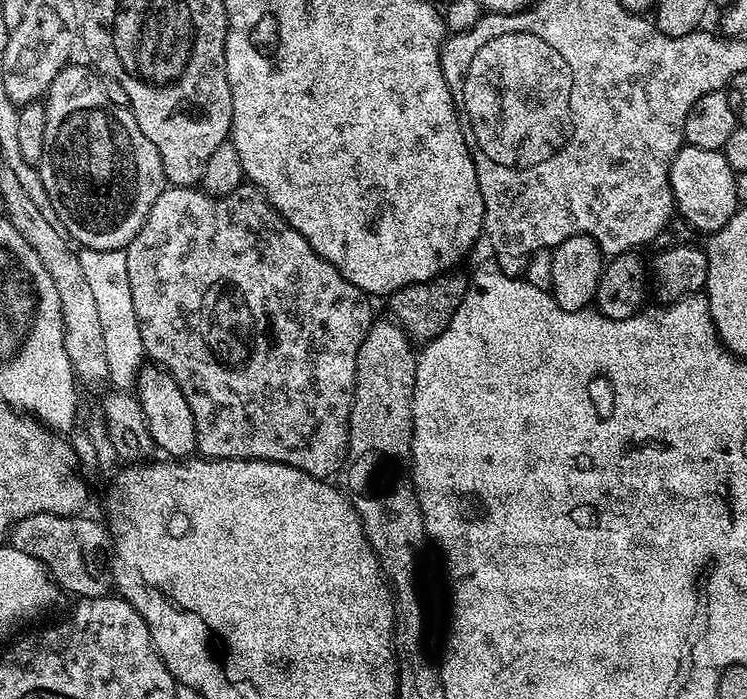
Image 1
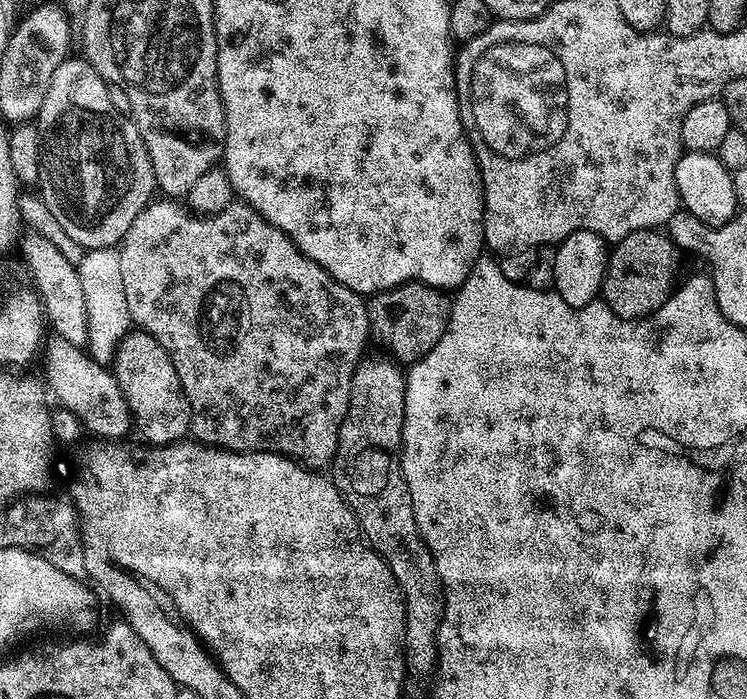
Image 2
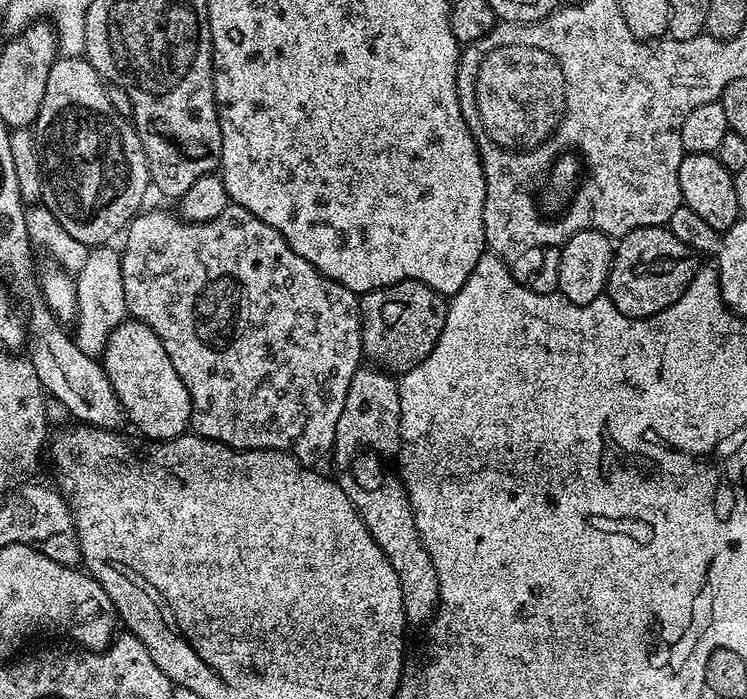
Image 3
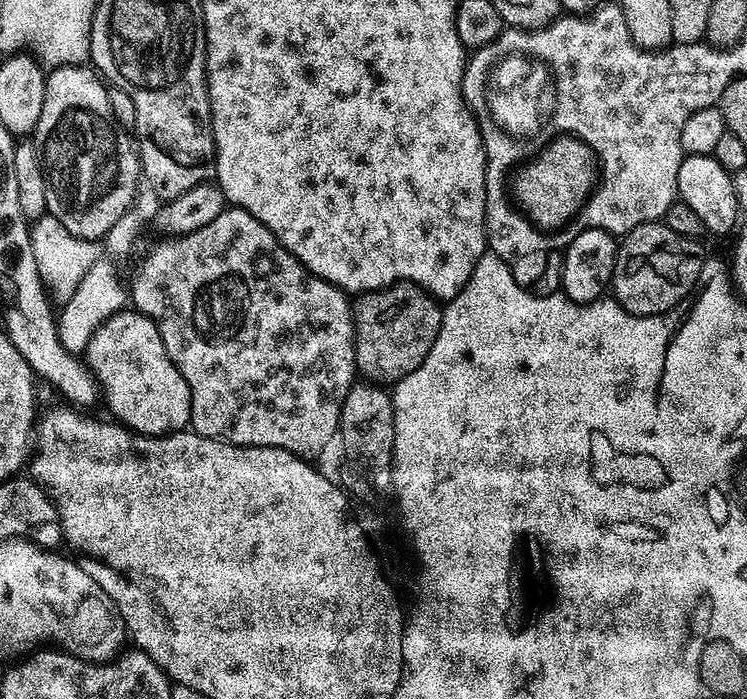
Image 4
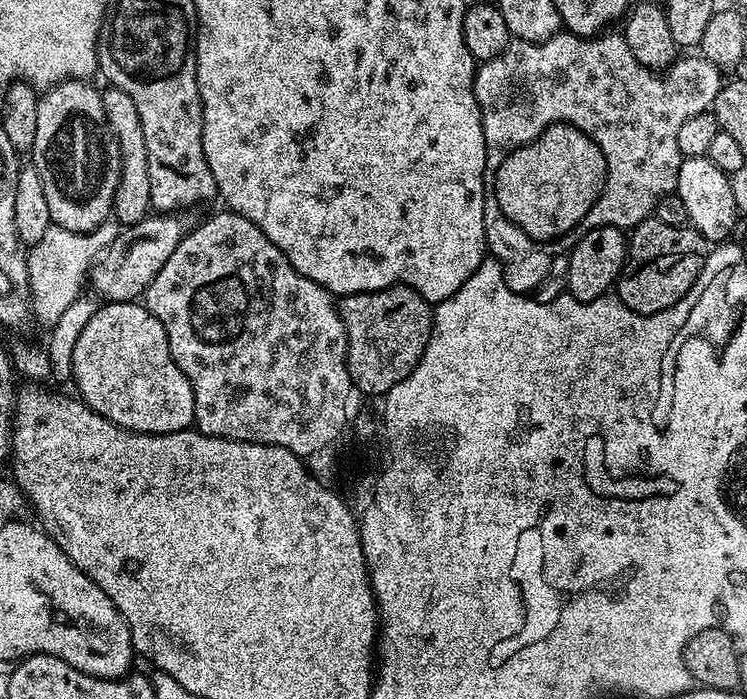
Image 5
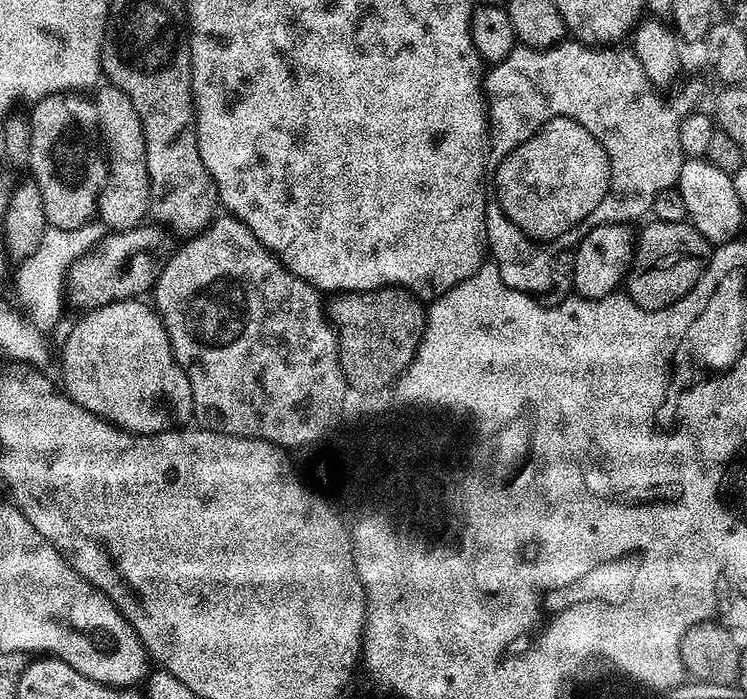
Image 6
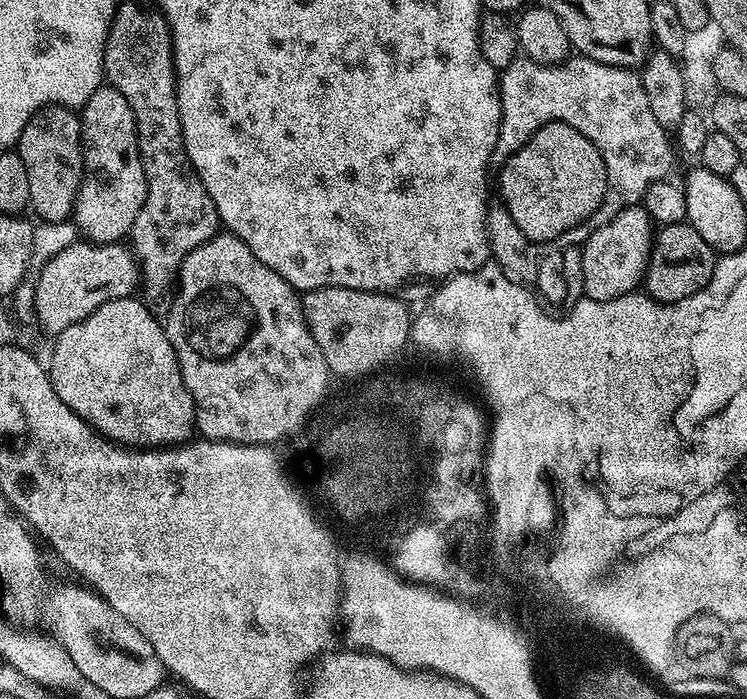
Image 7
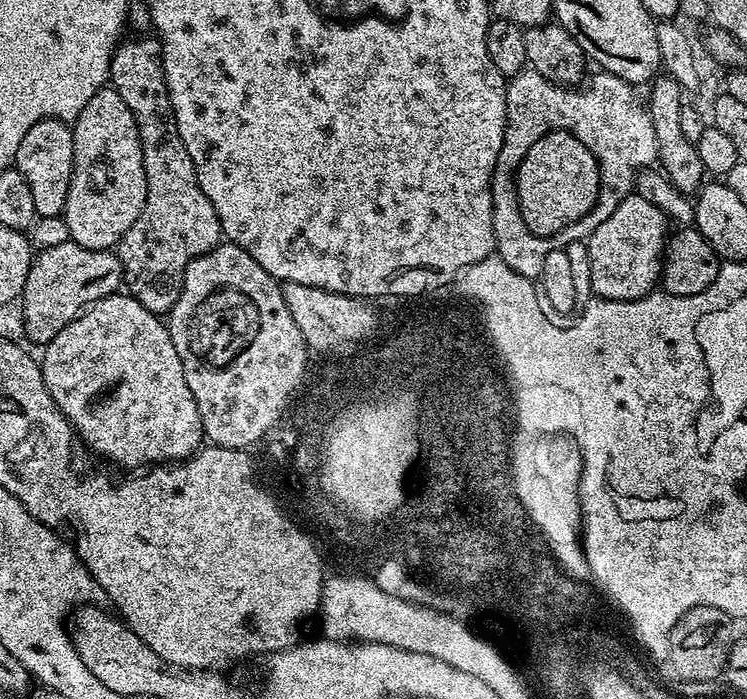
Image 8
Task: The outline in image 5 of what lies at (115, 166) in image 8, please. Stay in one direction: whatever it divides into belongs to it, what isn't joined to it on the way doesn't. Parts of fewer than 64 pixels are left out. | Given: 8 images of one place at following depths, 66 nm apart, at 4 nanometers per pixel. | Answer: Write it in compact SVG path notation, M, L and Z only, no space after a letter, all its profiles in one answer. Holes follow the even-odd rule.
M111 86L105 89L102 92L104 118L107 127L112 127L112 132L116 135L116 144L120 147L120 181L114 184L112 206L115 219L121 225L131 226L145 219L152 208L146 138L142 134L142 118L138 118L138 106L134 106L134 98L130 98L130 94Z

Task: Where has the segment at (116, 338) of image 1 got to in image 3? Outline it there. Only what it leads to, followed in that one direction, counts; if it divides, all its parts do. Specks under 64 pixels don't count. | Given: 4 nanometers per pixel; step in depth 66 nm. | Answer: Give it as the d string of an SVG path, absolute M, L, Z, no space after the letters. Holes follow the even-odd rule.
M110 246L93 247L76 274L75 344L86 355L99 357L109 333L127 317L125 286L122 282L120 252Z

